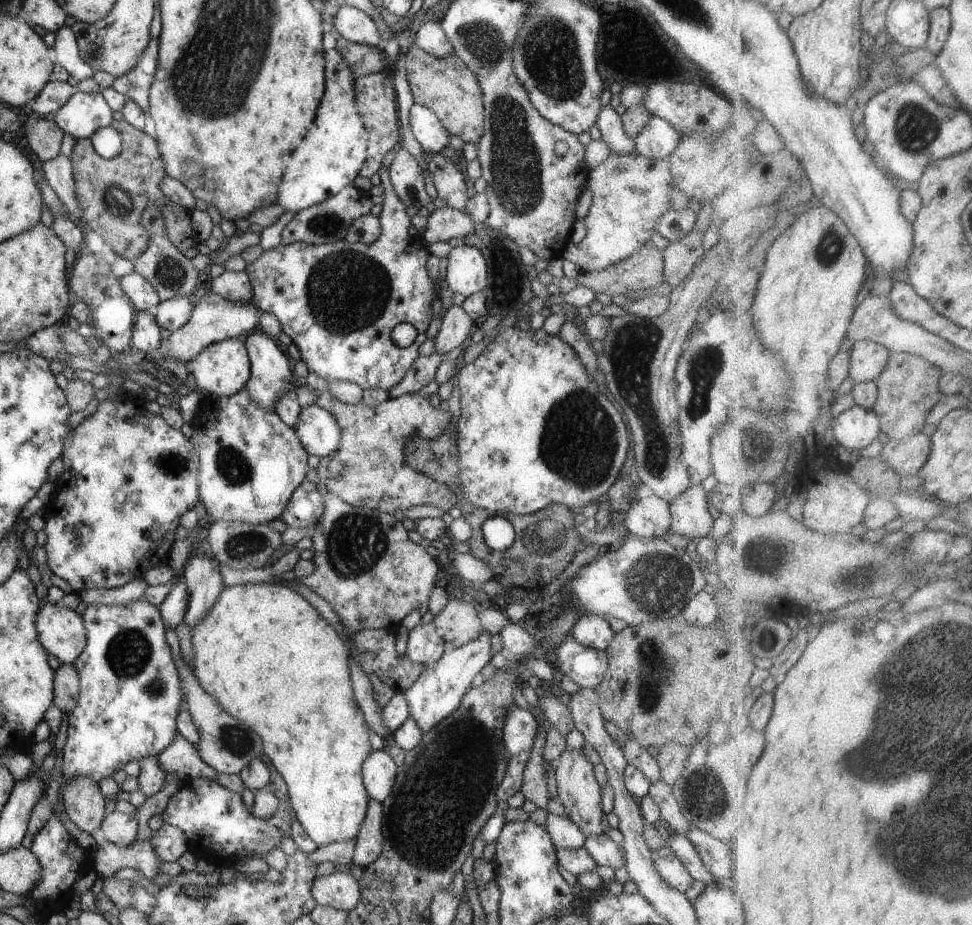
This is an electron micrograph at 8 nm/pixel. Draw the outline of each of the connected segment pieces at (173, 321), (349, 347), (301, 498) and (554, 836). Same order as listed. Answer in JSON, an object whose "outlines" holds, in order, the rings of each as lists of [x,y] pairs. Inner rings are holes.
{"outlines":[[[[187,295],[174,297],[160,301],[154,307],[154,320],[156,320],[160,328],[166,328],[166,330],[174,332],[188,322],[192,311],[193,306]]],[[[383,167],[377,172],[380,175],[381,185],[383,188],[383,203],[382,212],[379,215],[379,223],[381,224],[381,231],[379,232],[378,238],[371,243],[349,243],[345,238],[338,242],[326,243],[323,245],[309,245],[298,241],[289,245],[278,245],[272,250],[264,251],[262,256],[257,260],[253,261],[252,264],[245,268],[245,273],[249,276],[251,287],[253,290],[253,303],[263,312],[269,312],[279,320],[282,331],[284,331],[292,342],[296,345],[296,348],[300,351],[301,359],[304,364],[309,368],[310,371],[320,375],[326,382],[347,380],[356,383],[360,388],[366,390],[366,388],[382,388],[384,390],[391,389],[396,386],[404,378],[406,372],[412,363],[419,356],[418,348],[420,345],[427,340],[426,331],[430,321],[433,319],[433,312],[431,309],[432,302],[436,298],[440,298],[440,290],[442,288],[441,280],[436,280],[430,277],[428,270],[426,269],[426,262],[429,258],[429,251],[426,248],[422,240],[416,240],[411,234],[411,218],[406,213],[406,205],[400,197],[396,194],[394,187],[392,186],[391,180],[389,179],[388,170]],[[401,322],[408,322],[416,328],[417,337],[414,342],[406,347],[401,348],[398,344],[395,344],[392,339],[392,330],[395,326],[398,326]]],[[[305,480],[292,493],[291,500],[287,502],[281,518],[286,526],[306,529],[308,532],[316,526],[324,511],[324,497],[315,484]]],[[[550,813],[544,825],[556,848],[577,849],[583,846],[585,834],[564,814]]]]}

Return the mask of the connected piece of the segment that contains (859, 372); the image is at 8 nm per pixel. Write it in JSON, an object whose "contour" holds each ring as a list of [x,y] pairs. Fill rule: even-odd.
{"contour":[[[870,339],[859,340],[850,353],[853,358],[851,378],[856,383],[878,381],[893,357],[887,346]]]}

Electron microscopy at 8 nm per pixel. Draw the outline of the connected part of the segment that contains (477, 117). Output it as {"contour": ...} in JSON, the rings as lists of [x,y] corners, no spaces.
{"contour":[[[415,44],[404,56],[407,80],[416,103],[422,103],[436,113],[446,130],[460,136],[464,142],[478,142],[484,130],[483,92],[476,75],[456,56],[439,59]]]}

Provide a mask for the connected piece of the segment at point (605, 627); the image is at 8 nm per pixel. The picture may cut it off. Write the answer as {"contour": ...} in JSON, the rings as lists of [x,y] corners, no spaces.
{"contour":[[[593,614],[578,617],[570,633],[576,642],[597,651],[605,651],[615,635],[605,617]]]}

